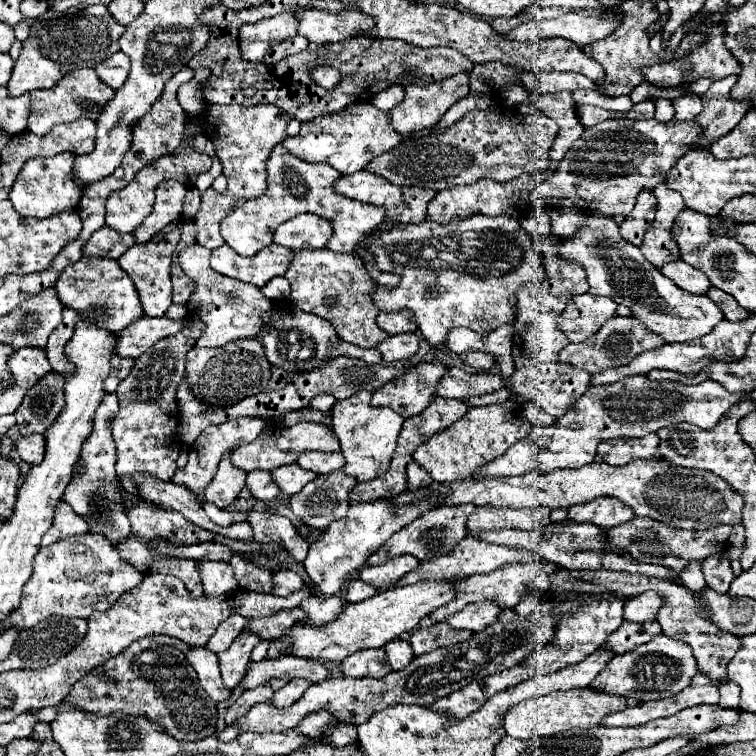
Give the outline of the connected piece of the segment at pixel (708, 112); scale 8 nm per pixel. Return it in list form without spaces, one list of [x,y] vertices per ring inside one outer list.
[[[730,75],[728,79],[714,81],[710,89],[704,93],[702,103],[704,109],[696,117],[700,123],[704,135],[700,137],[700,145],[708,147],[714,139],[724,137],[730,133],[740,119],[752,109],[752,101],[732,101],[730,99],[730,89],[736,85],[736,75]]]

